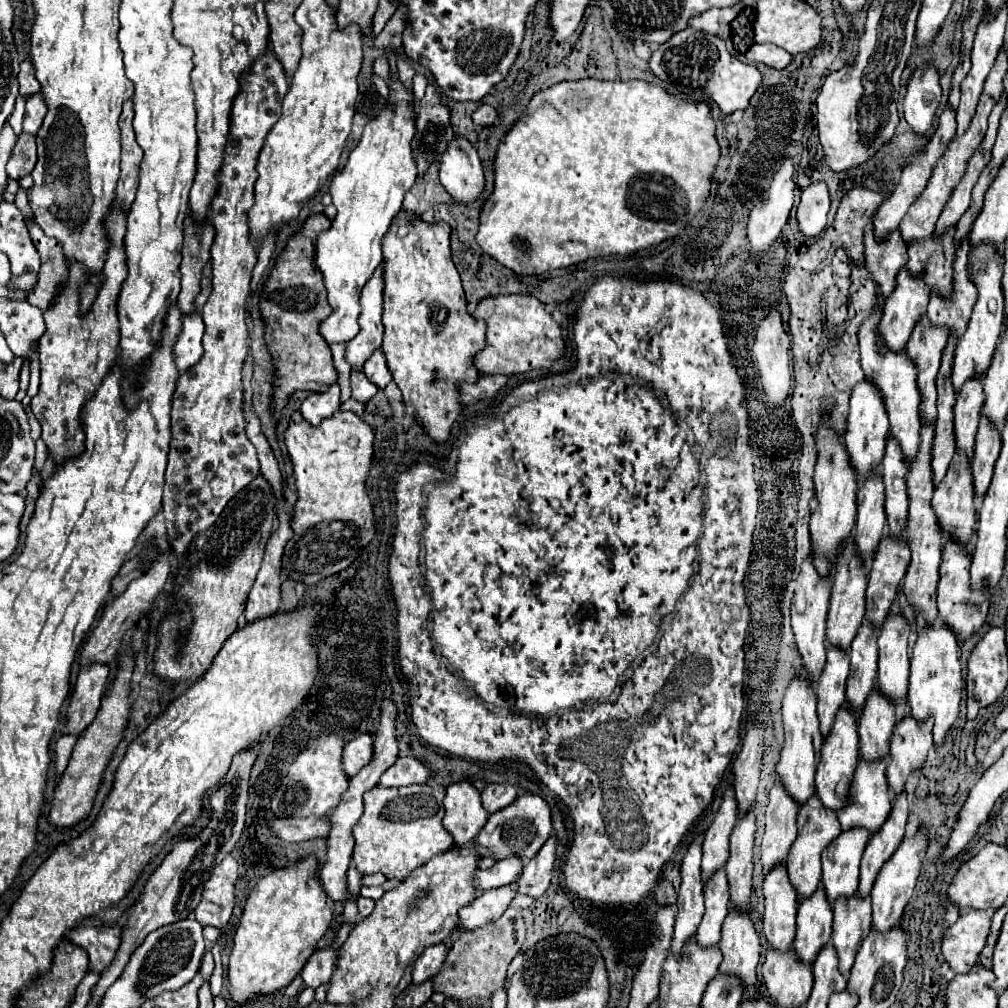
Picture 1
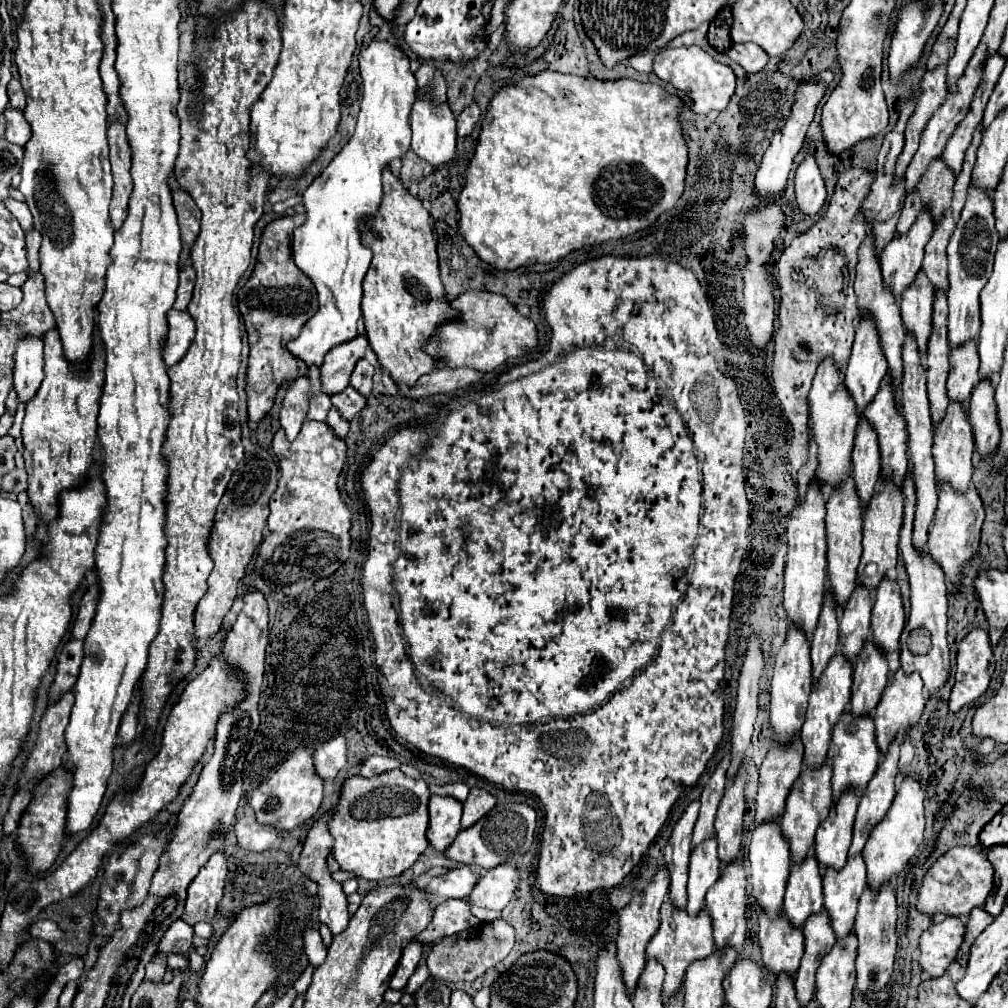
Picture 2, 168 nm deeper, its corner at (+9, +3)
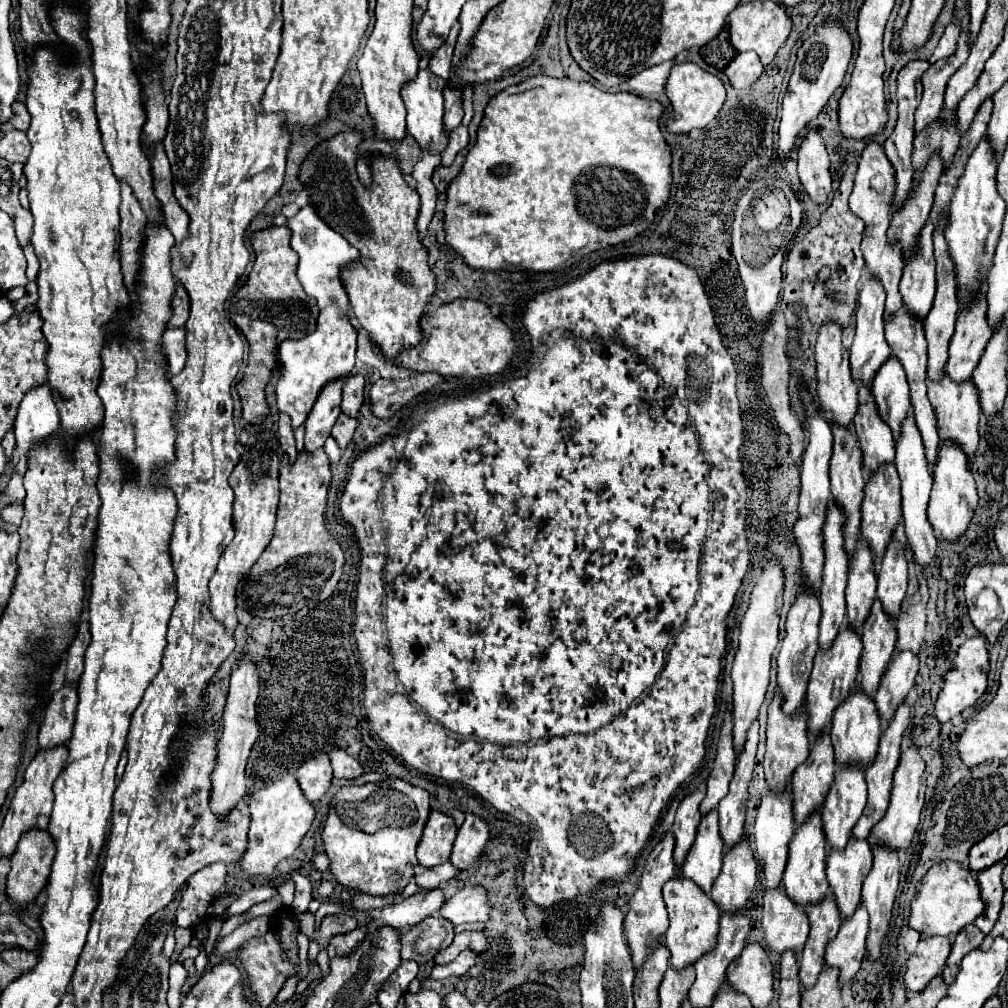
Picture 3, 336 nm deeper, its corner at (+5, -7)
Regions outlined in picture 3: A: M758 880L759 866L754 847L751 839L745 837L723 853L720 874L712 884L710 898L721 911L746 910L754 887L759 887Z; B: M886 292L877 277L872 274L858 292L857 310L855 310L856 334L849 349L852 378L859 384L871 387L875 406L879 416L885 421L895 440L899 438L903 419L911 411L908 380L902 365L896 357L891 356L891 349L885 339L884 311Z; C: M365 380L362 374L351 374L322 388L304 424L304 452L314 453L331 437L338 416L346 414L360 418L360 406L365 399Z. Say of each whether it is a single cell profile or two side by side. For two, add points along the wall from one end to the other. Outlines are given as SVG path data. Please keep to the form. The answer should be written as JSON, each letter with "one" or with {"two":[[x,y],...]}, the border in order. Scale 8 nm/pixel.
{"A":"one","B":{"two":[[890,355],[871,378],[871,386]]},"C":{"two":[[346,378],[340,389],[339,407],[341,413]]}}

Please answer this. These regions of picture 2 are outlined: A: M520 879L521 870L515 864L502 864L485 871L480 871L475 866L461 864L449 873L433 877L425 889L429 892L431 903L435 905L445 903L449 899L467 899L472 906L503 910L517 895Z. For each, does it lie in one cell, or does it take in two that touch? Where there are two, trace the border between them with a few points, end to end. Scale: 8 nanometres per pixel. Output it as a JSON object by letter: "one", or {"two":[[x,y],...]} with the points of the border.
{"A":{"two":[[482,871],[475,885],[467,898]]}}

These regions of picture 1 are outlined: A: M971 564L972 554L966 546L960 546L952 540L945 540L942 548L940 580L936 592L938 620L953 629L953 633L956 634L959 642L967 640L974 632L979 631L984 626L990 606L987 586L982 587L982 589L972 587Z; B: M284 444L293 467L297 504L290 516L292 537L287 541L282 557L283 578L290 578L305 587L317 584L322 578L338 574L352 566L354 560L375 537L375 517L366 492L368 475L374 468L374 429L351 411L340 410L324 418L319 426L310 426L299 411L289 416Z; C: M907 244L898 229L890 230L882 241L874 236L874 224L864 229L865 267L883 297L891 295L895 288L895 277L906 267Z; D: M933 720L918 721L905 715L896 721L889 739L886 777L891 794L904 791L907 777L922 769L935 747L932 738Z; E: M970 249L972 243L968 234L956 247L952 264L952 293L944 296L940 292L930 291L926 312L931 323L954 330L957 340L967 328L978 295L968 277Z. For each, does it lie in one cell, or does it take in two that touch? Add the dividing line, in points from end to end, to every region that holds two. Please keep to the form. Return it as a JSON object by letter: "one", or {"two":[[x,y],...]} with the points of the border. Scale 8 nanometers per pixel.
{"A":"one","B":"one","C":"one","D":"one","E":"one"}

